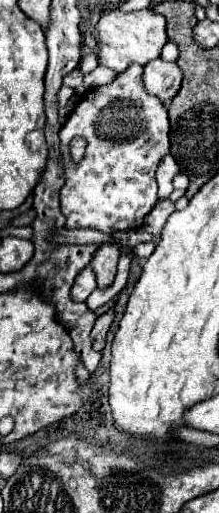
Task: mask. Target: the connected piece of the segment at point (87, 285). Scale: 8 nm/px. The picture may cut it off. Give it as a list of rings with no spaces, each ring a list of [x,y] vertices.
[[[85,267],[85,269],[77,275],[77,279],[75,279],[73,287],[71,287],[71,297],[73,297],[75,301],[85,301],[85,299],[95,291],[95,287],[97,287],[97,283],[95,283],[95,273],[93,273],[93,269],[91,269],[91,267]]]

